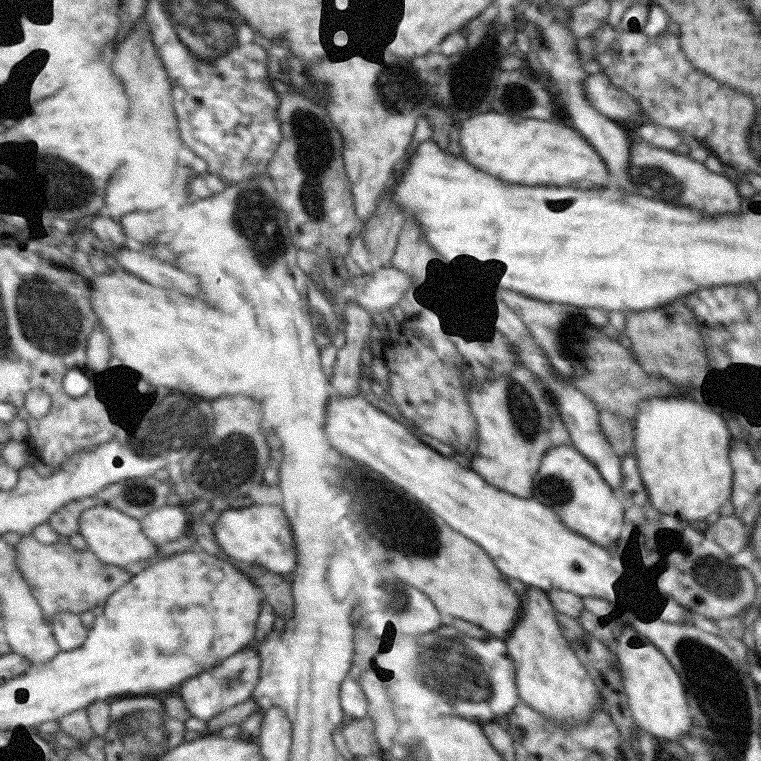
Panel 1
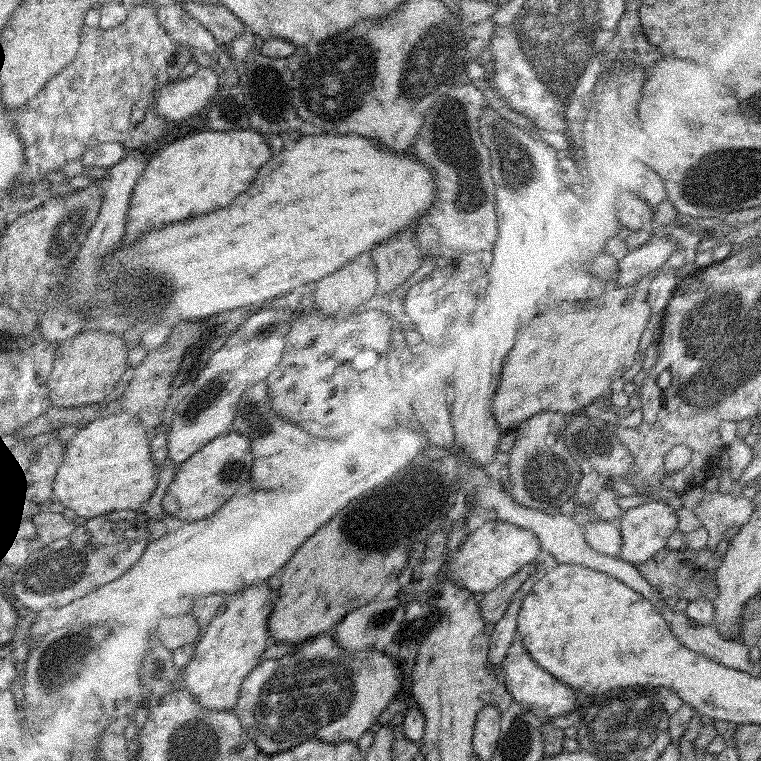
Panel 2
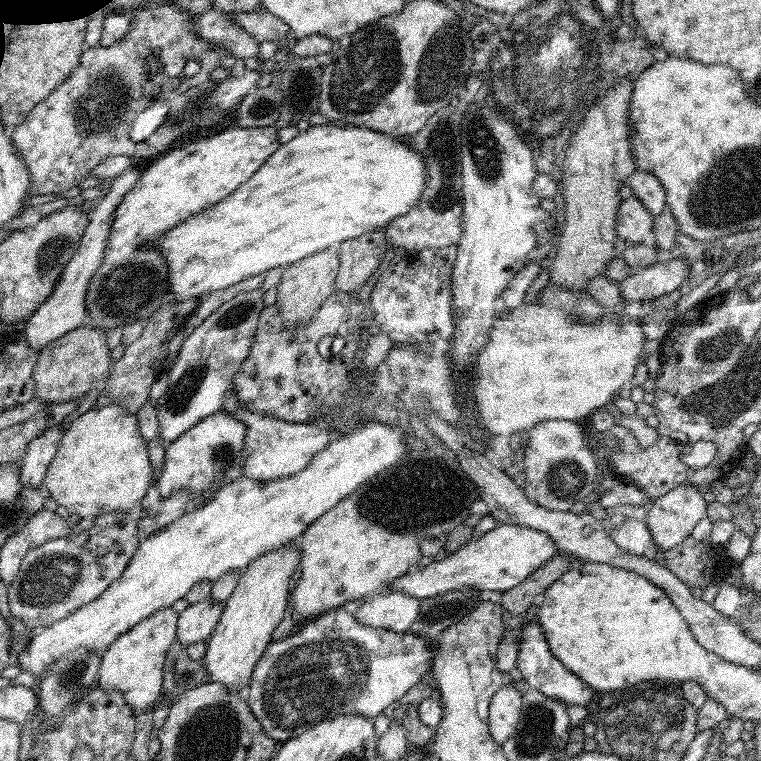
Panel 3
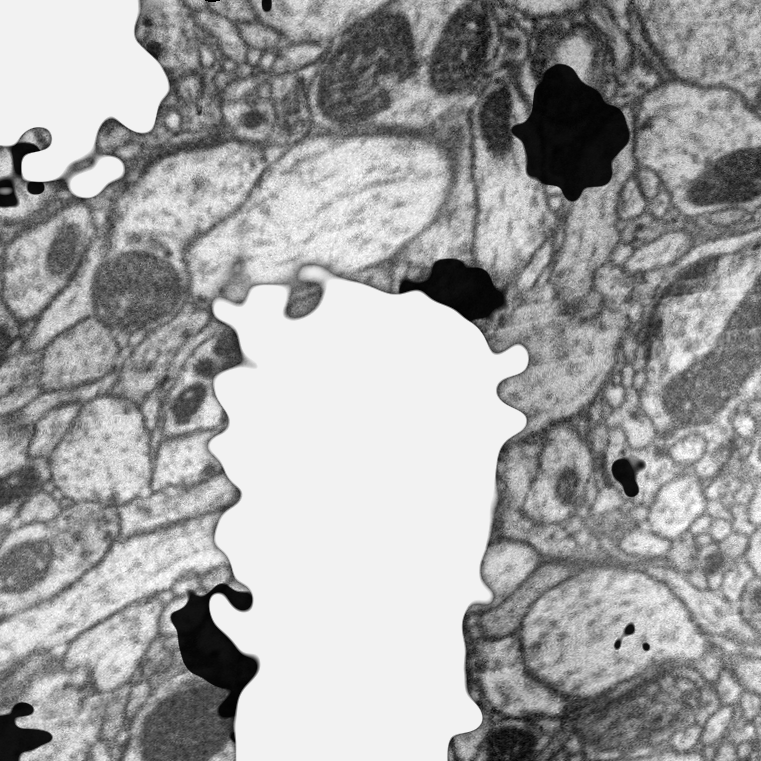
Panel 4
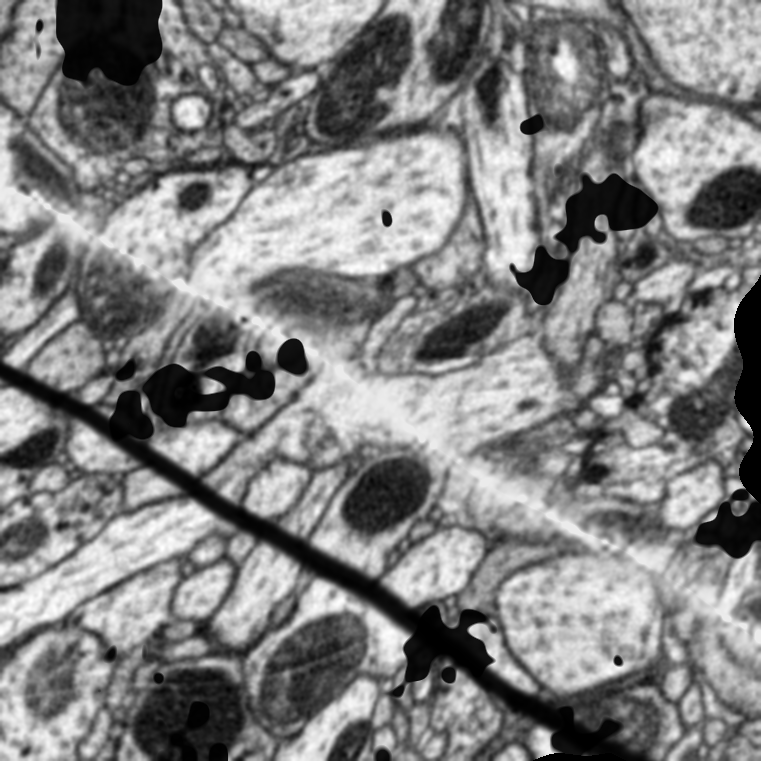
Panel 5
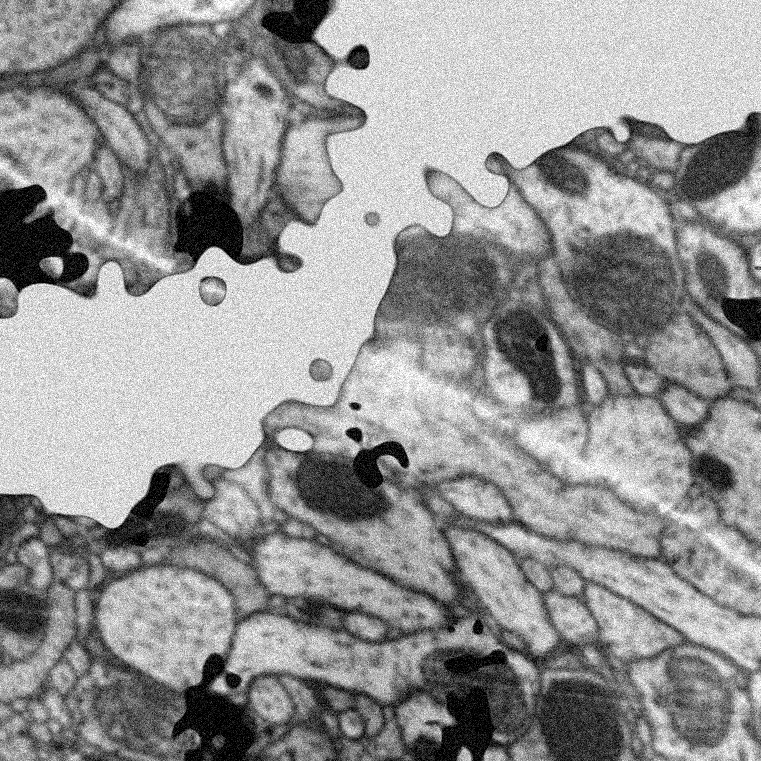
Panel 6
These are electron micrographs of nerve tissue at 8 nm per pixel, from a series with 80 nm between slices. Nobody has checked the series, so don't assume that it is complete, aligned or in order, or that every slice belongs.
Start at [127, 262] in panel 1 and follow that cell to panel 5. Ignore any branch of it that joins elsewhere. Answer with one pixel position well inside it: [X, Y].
[666, 286]

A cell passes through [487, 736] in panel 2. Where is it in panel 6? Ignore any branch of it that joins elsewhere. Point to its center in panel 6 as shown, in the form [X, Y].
[267, 697]

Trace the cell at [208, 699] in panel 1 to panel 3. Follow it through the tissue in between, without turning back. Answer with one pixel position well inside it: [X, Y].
[533, 662]

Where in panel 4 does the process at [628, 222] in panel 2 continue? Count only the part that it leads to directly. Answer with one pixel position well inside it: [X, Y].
[631, 204]

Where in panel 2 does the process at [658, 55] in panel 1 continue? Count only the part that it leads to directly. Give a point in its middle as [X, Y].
[94, 97]

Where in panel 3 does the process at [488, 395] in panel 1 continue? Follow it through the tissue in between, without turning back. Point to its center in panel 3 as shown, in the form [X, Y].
[271, 449]

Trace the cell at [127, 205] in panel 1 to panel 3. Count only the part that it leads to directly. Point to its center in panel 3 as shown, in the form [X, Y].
[644, 187]

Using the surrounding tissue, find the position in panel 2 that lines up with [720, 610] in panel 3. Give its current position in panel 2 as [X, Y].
[695, 613]

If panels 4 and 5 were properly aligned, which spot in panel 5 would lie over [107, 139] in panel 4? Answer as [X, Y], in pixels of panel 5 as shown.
[110, 153]

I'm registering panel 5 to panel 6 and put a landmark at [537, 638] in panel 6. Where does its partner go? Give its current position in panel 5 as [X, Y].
[248, 614]

